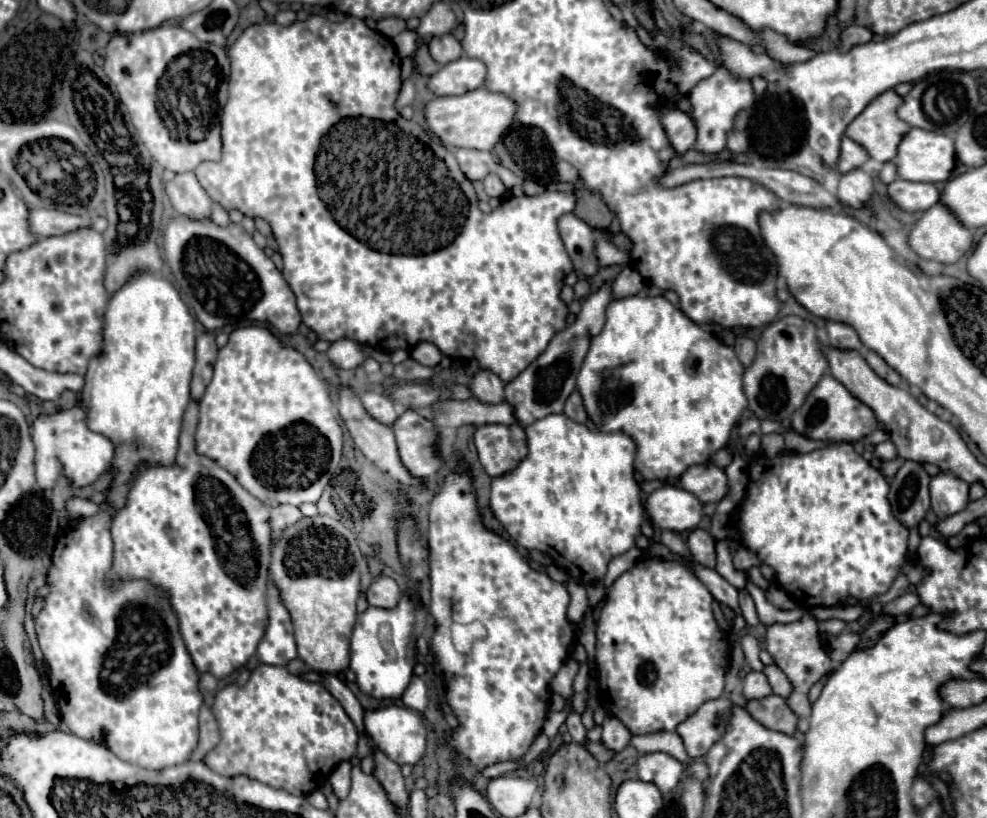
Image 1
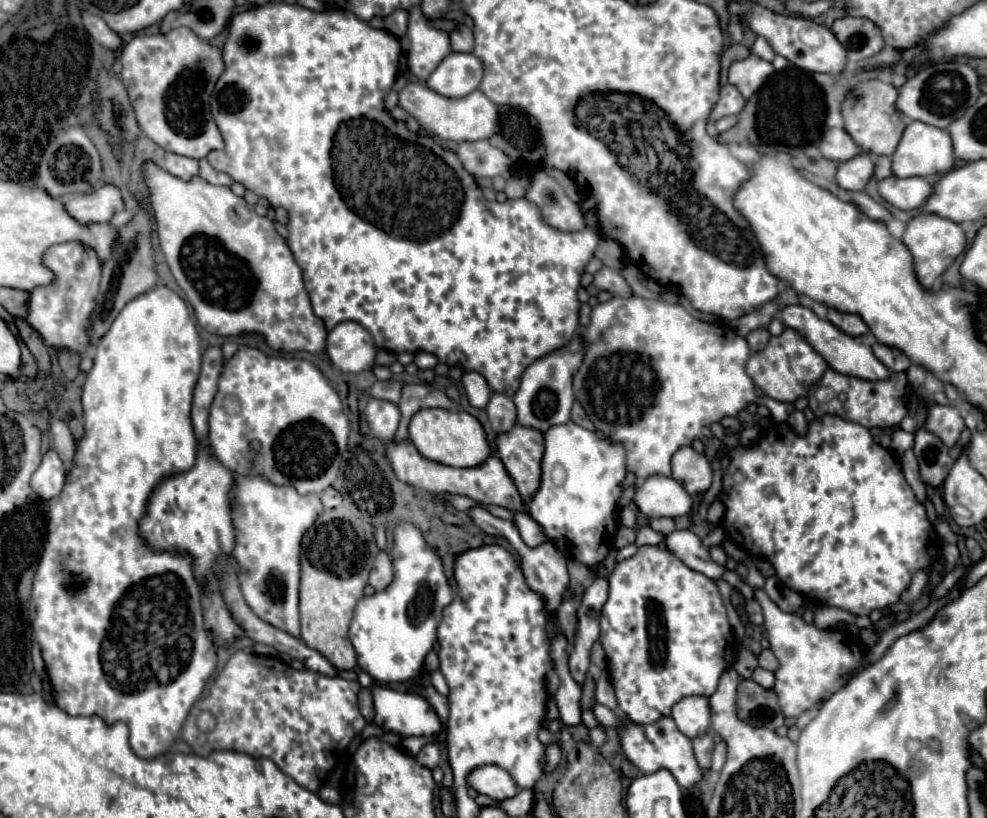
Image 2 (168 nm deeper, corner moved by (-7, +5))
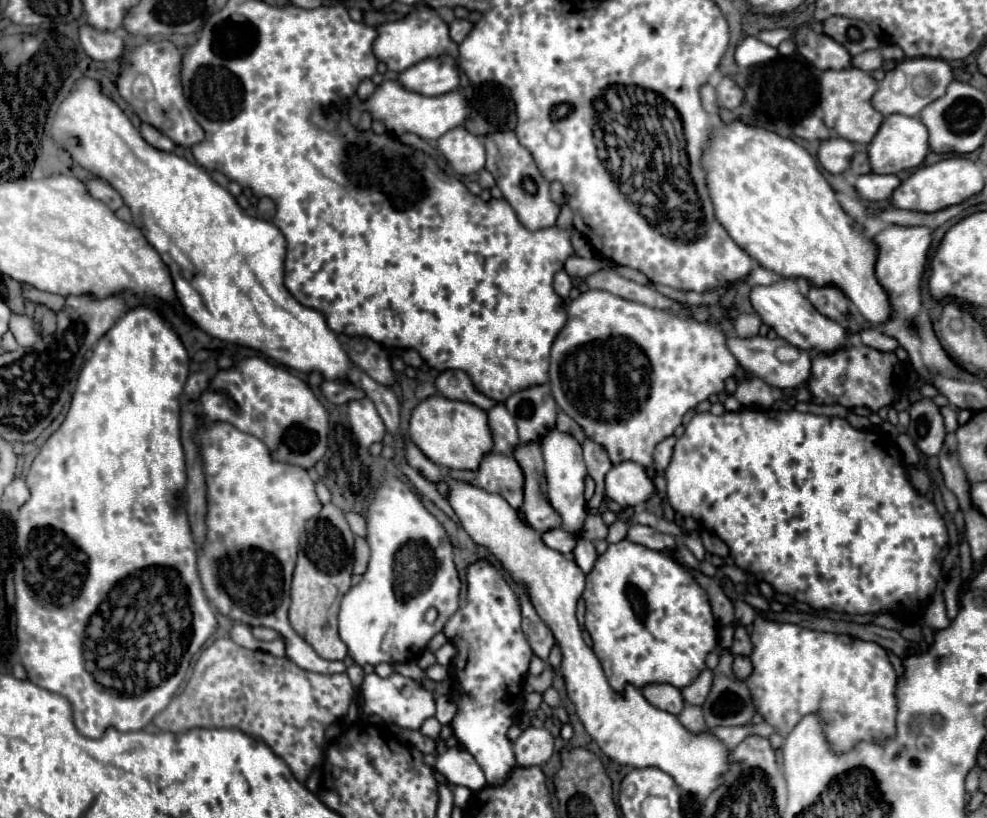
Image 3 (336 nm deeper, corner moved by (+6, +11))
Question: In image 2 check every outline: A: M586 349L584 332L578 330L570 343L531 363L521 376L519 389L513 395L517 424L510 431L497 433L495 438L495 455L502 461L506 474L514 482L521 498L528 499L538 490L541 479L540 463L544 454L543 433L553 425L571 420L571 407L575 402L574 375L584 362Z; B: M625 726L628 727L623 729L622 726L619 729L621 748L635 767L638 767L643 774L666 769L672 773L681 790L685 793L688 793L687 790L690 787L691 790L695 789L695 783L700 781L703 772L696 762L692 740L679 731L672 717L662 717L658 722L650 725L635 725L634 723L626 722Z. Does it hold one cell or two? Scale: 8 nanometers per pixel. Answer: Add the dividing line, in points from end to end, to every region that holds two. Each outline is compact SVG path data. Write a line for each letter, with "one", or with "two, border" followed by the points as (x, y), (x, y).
A: two, border (517, 424), (531, 426), (542, 433)
B: one

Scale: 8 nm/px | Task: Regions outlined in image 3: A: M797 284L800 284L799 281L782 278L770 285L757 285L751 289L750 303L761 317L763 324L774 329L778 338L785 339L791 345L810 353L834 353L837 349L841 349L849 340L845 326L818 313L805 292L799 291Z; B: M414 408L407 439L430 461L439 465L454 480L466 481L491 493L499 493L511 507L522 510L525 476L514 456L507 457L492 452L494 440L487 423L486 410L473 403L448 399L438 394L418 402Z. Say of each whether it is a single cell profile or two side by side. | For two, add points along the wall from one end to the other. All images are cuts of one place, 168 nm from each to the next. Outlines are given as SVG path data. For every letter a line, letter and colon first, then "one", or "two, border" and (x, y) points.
A: one
B: two, border (491, 451), (480, 461), (476, 469), (447, 469), (445, 471)

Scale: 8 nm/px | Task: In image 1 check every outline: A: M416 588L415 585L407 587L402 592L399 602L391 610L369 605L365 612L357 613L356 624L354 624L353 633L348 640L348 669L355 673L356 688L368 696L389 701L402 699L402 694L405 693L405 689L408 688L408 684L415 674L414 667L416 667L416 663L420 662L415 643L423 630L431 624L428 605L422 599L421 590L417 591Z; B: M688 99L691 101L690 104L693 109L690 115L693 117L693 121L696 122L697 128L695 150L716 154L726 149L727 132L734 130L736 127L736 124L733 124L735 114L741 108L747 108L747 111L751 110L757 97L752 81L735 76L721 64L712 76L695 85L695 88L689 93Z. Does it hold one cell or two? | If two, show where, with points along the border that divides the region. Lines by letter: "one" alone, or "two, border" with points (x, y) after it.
A: one
B: one

